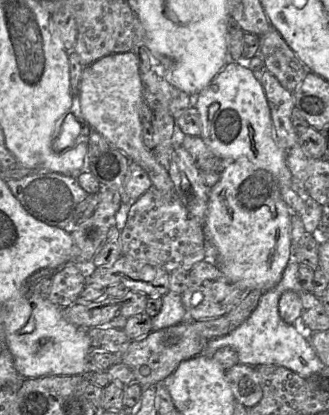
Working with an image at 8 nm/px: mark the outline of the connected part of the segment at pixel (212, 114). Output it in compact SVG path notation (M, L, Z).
M229 59L208 86L194 97L194 106L200 116L200 136L211 151L225 162L247 158L269 172L291 212L301 216L305 211L305 197L294 189L283 151L276 144L269 104L258 75L244 64Z

